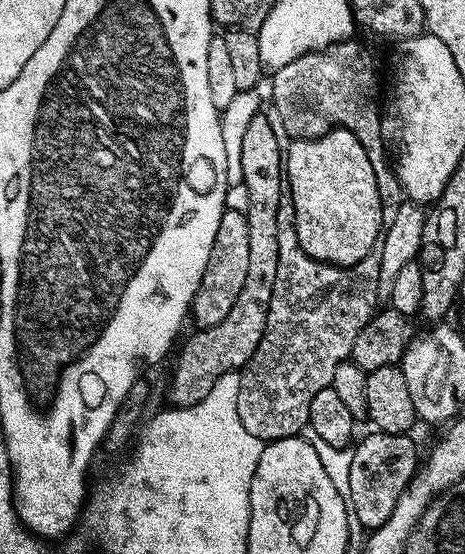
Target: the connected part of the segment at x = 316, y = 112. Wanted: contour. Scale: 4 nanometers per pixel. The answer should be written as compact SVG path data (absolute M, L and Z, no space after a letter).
M348 40L339 43L337 46L327 47L326 50L311 51L306 53L305 56L301 56L298 57L297 60L290 61L289 64L287 64L284 68L274 71L271 78L273 78L271 82L271 100L277 112L278 117L276 116L276 119L278 120L280 129L285 136L287 134L286 137L289 137L293 140L298 140L301 138L319 138L323 134L326 134L330 129L334 129L335 127L351 131L355 136L357 136L357 140L361 141L362 146L365 148L366 155L369 158L369 164L373 164L373 172L379 178L379 191L381 192L381 200L383 201L383 221L387 224L391 222L394 216L397 214L399 206L405 201L405 195L403 189L401 188L401 184L399 183L399 178L389 169L389 154L385 149L381 106L380 103L377 104L377 98L379 96L379 80L377 78L377 68L375 66L375 60L372 54L365 47L358 46L358 44L355 43L355 40Z

